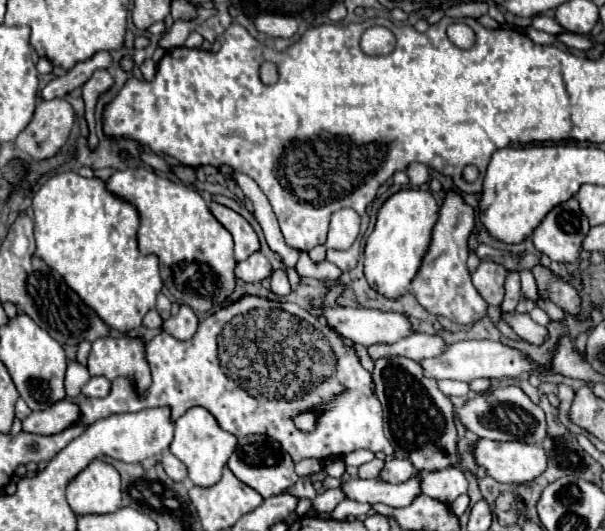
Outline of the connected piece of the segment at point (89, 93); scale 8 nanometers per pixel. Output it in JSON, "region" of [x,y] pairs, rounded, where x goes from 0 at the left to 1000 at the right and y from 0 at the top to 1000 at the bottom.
{"region":[[[162,130],[155,134],[155,141],[142,153],[142,160],[136,164],[136,183],[142,194],[142,230],[147,245],[145,269],[150,281],[159,281],[164,262],[159,254],[159,226],[155,218],[155,198],[165,175],[172,175],[175,168],[182,168],[188,156],[188,149],[182,145],[182,137],[175,130]]]}

